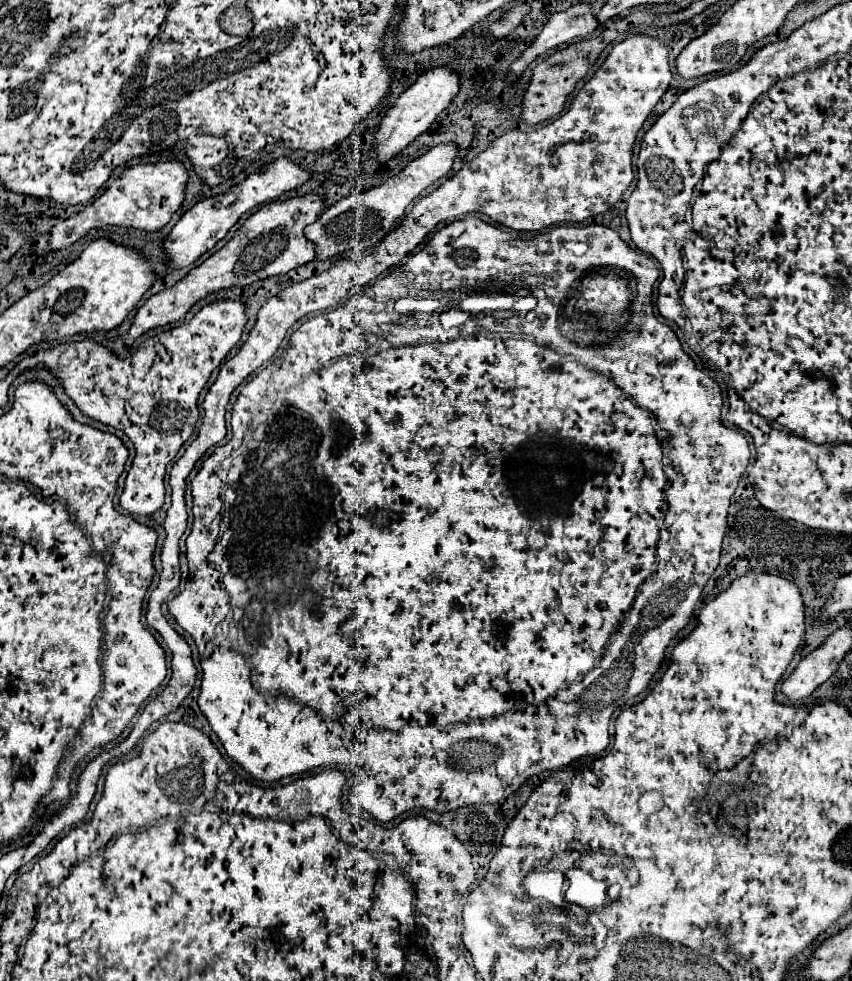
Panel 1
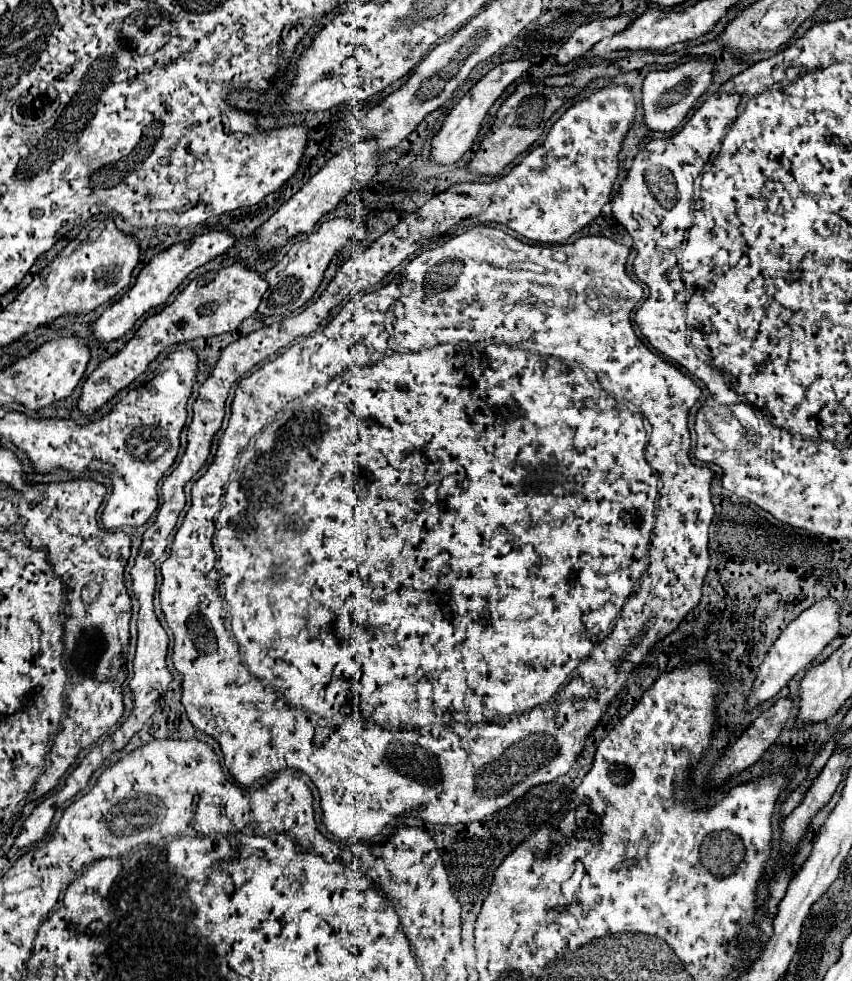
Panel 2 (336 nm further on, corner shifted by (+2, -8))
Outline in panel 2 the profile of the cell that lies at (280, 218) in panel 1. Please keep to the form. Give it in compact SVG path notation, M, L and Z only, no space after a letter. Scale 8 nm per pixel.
M236 262L232 266L220 268L218 272L208 272L196 280L192 280L178 296L176 300L162 308L158 314L150 316L132 336L132 340L112 358L108 358L98 370L94 370L88 380L82 386L82 394L78 398L78 408L82 414L90 416L100 406L104 406L108 400L112 400L122 388L126 388L132 380L136 380L140 374L146 372L152 360L158 358L160 352L164 352L168 346L196 340L196 338L212 338L224 332L232 332L238 328L238 324L246 318L250 318L268 284L264 278L252 270L248 270L242 262Z

